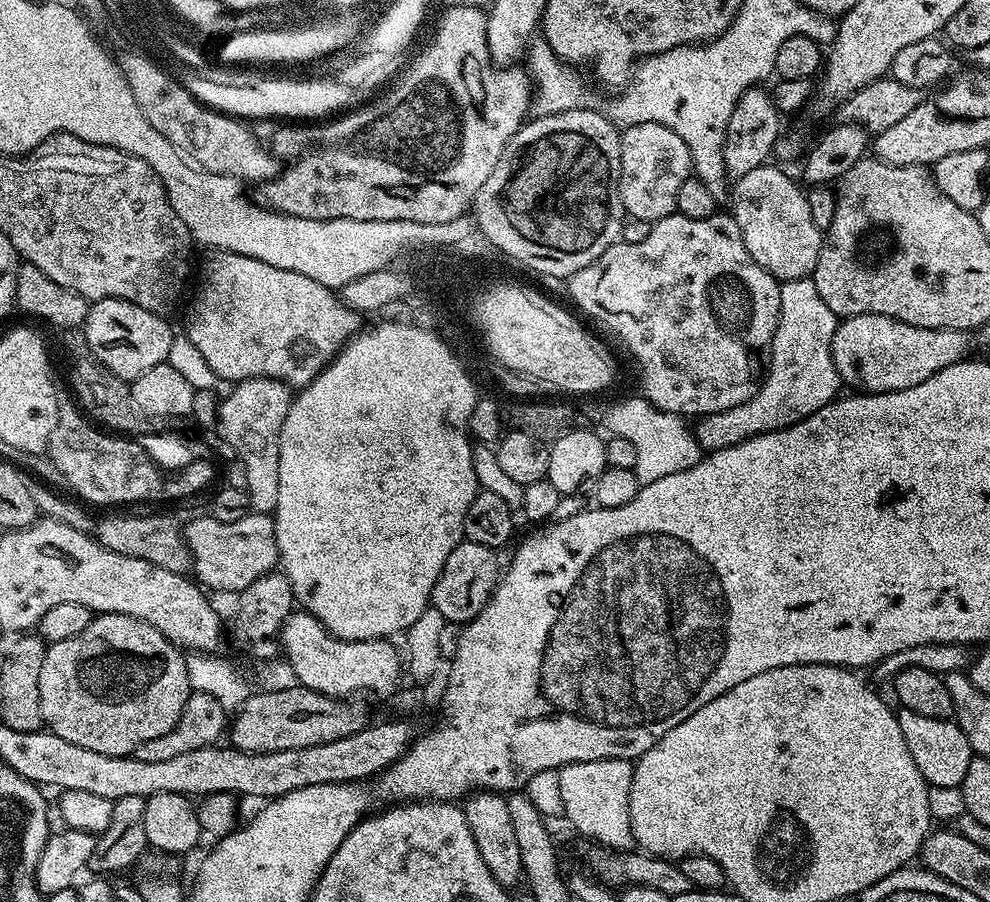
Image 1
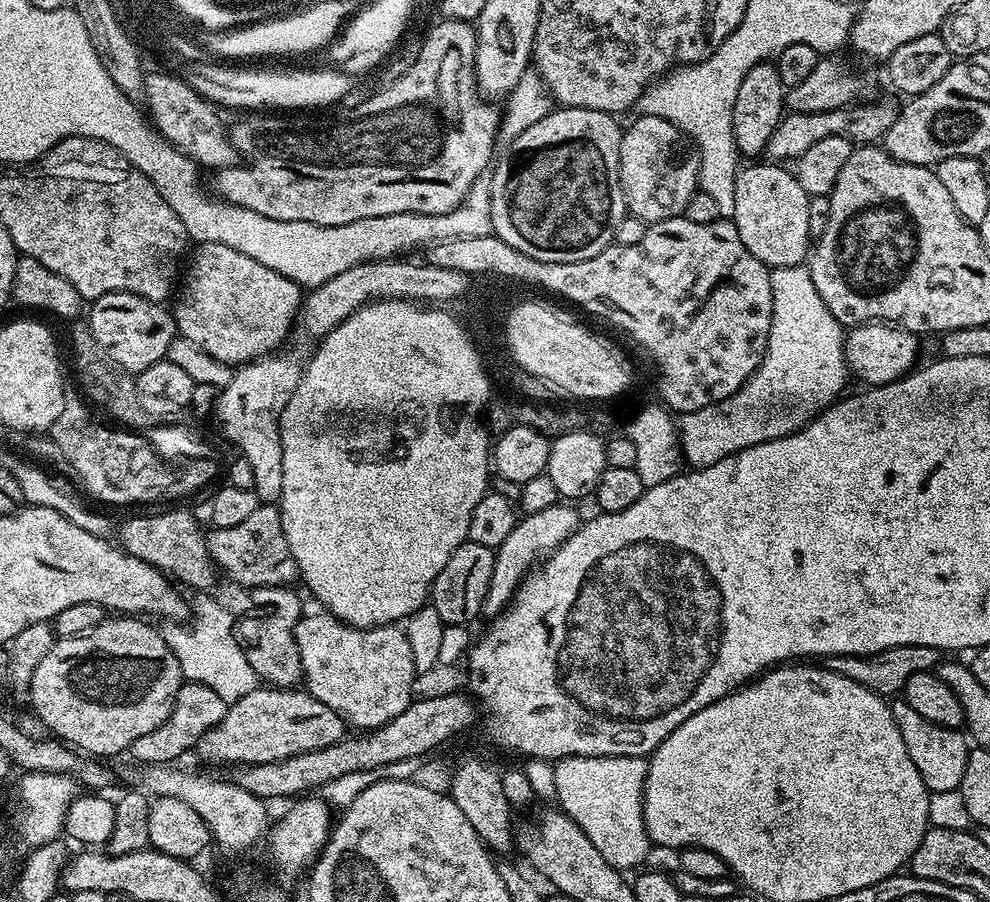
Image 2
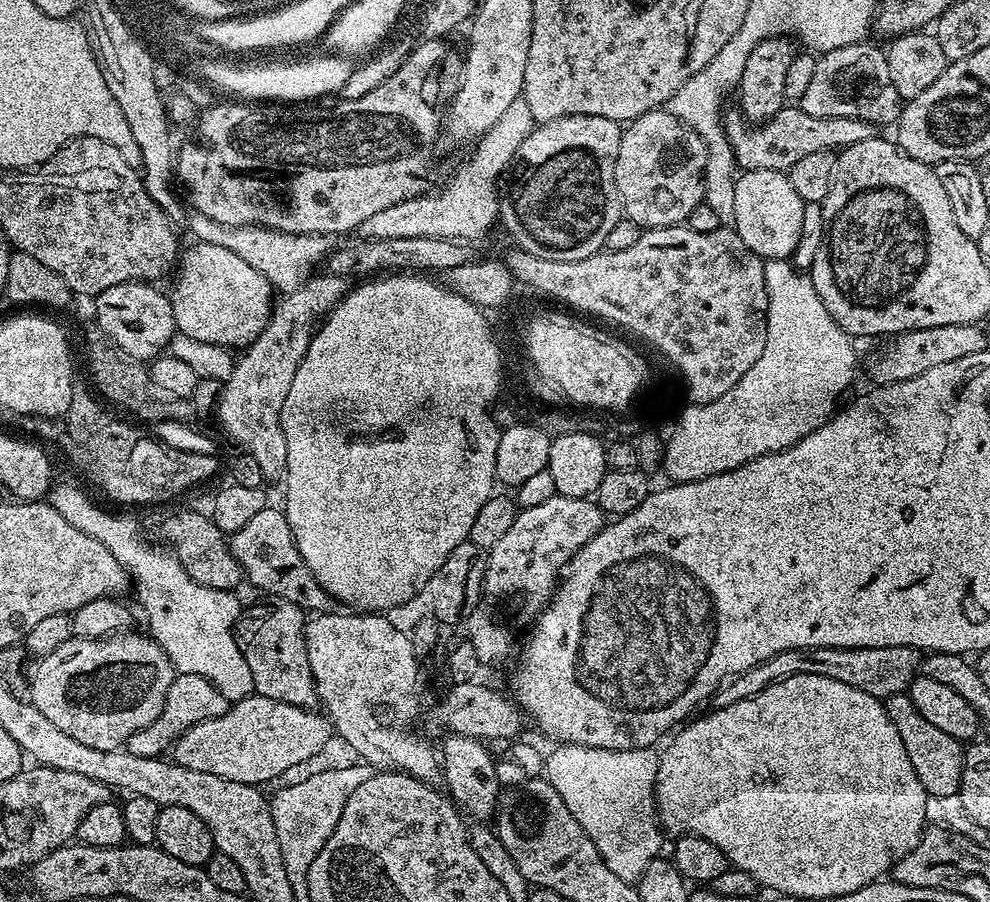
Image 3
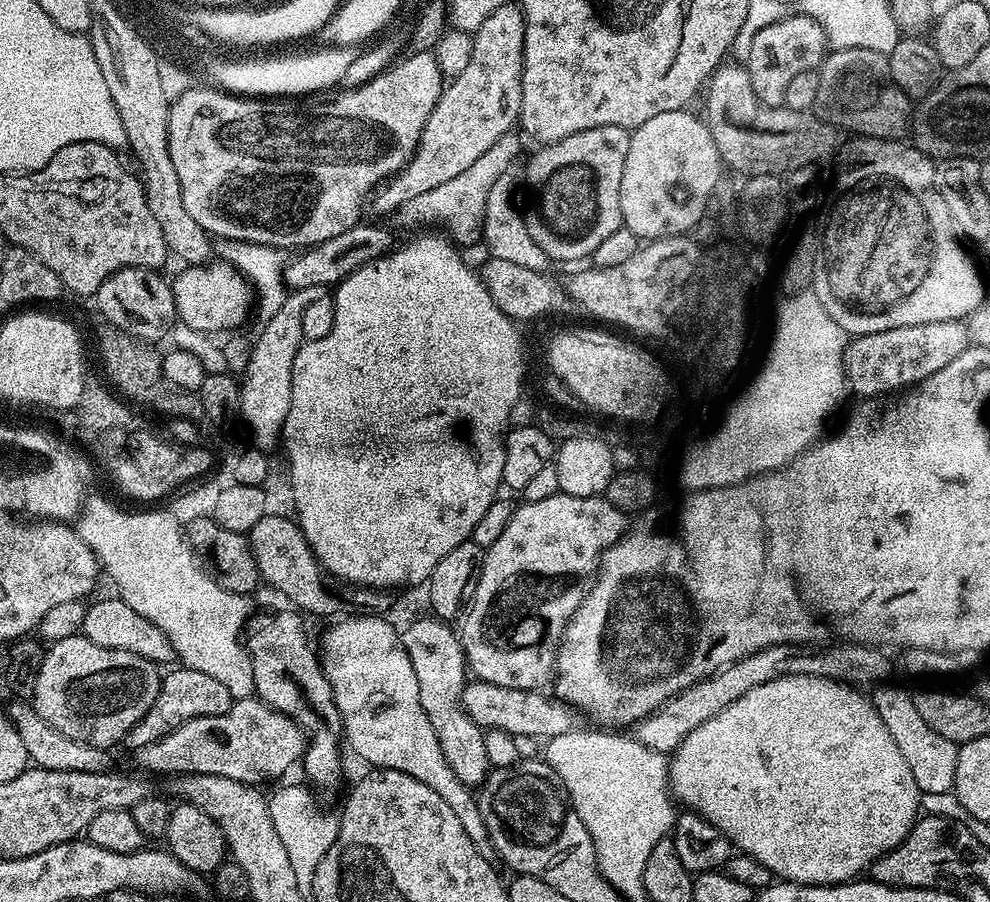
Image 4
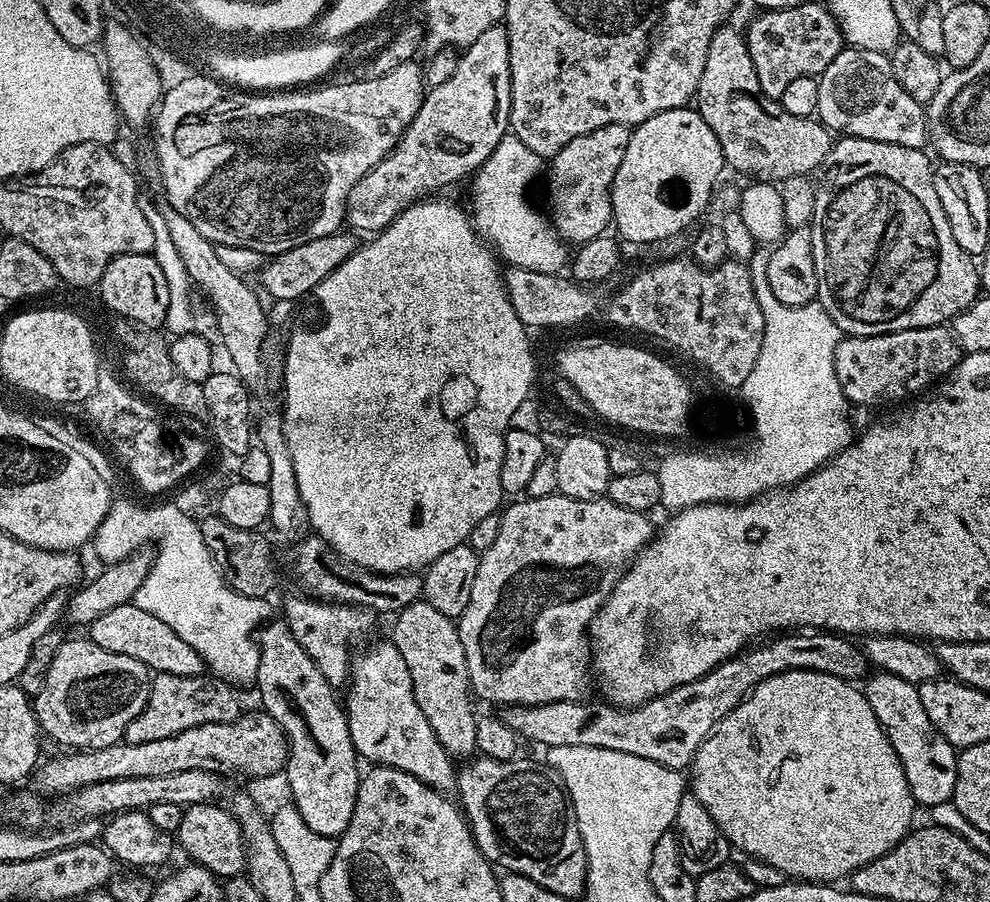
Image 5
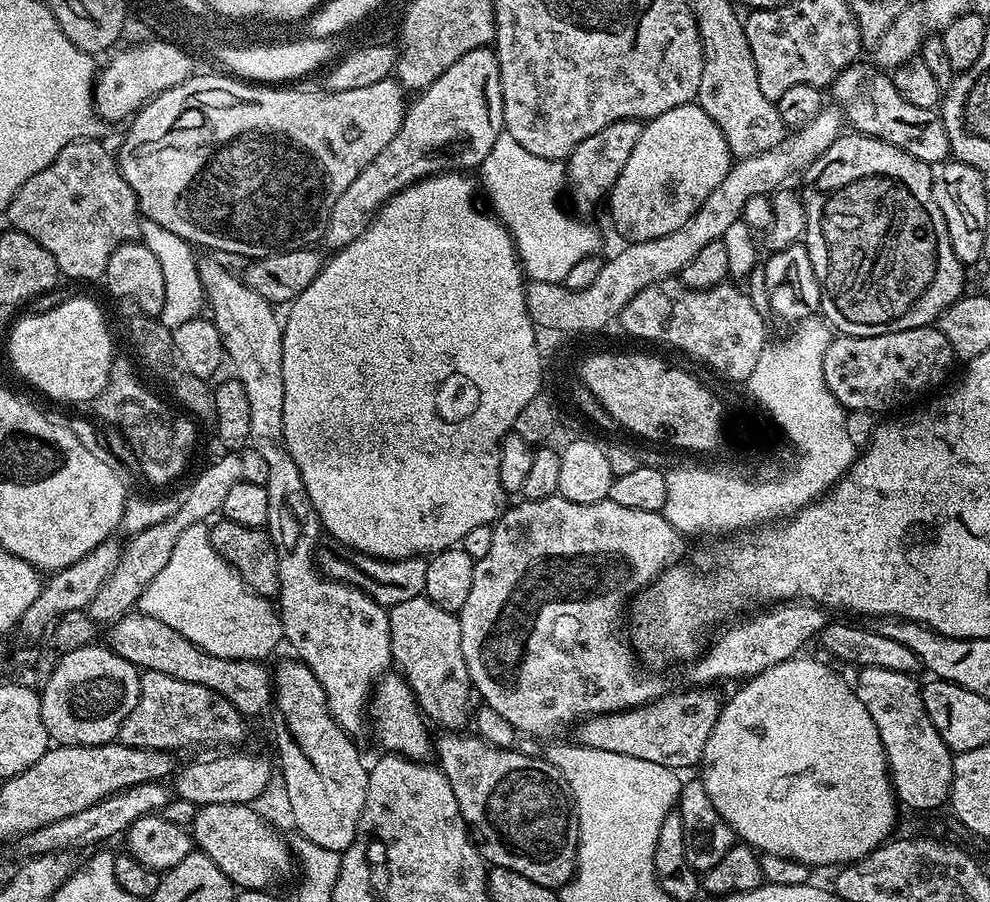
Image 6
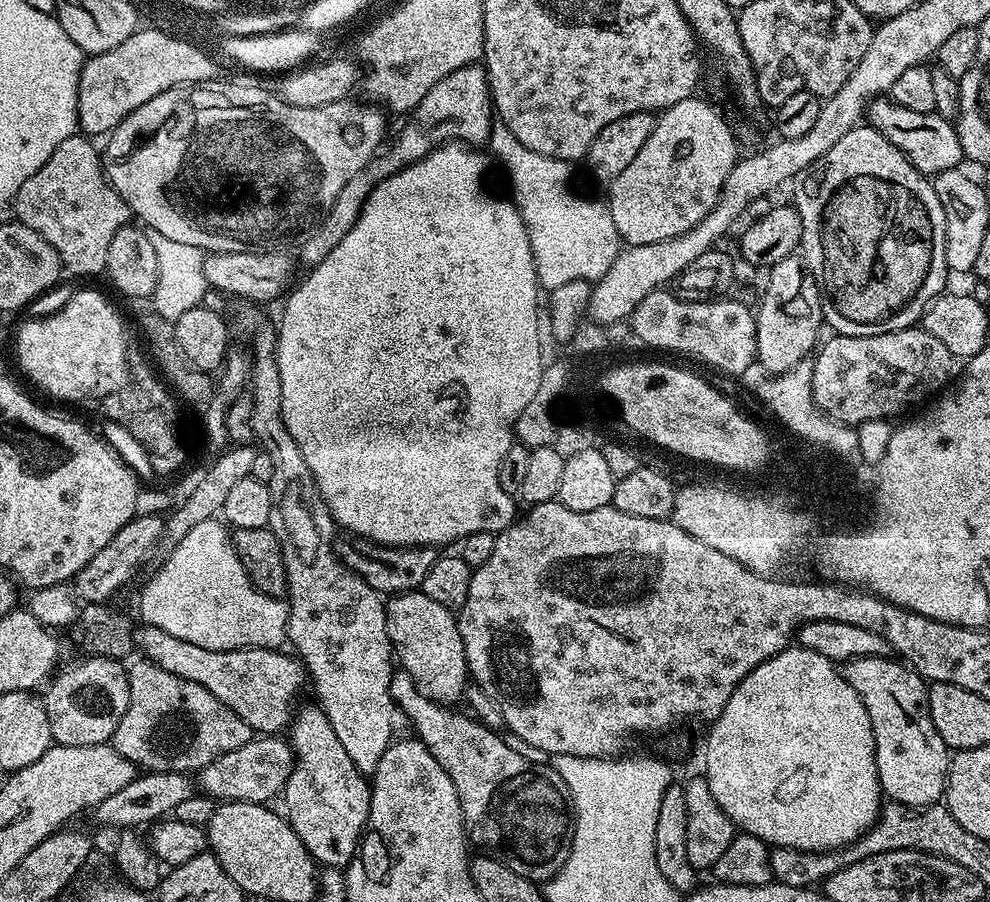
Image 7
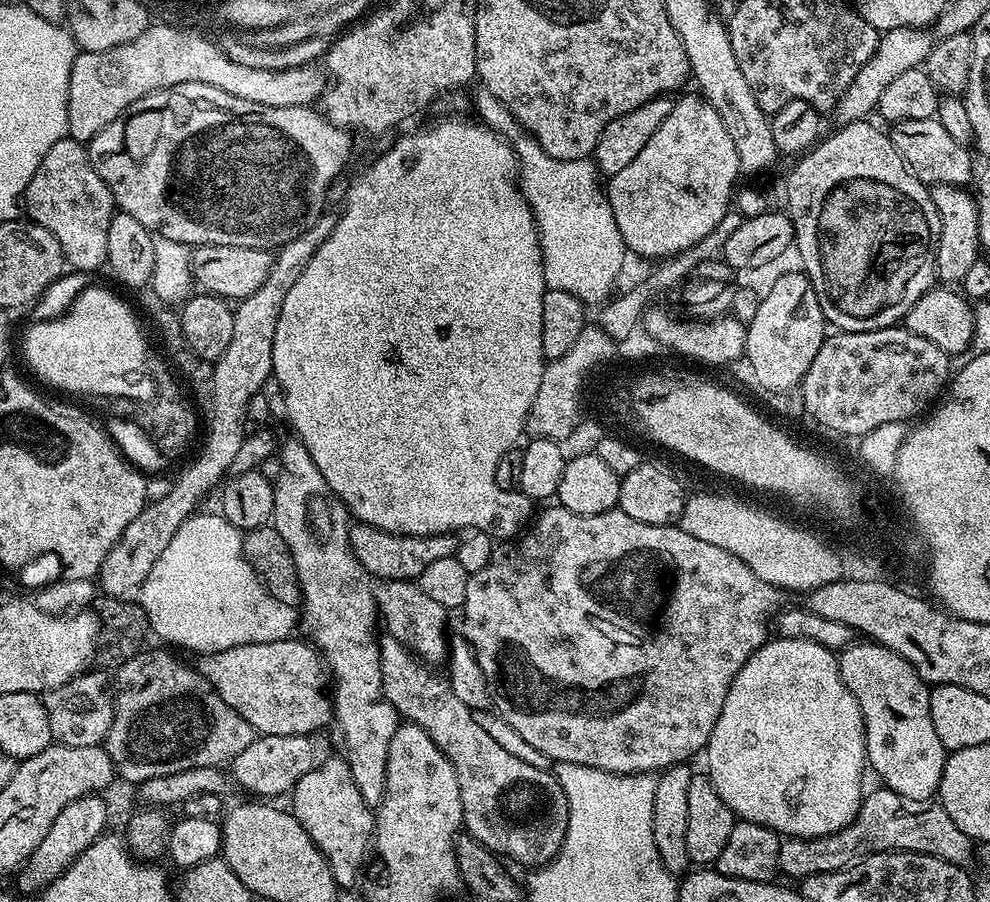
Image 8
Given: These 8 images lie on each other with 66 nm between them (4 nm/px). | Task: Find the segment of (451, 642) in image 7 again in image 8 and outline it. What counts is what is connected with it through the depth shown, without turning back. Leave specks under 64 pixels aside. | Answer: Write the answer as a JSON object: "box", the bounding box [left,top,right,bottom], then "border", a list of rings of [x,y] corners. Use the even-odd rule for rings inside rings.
{"box":[375,580,450,666],"border":[[[381,580],[375,585],[376,610],[386,627],[387,635],[398,638],[412,652],[429,666],[440,666],[450,656],[450,635],[448,636],[449,613],[438,602],[426,595],[419,583],[407,580]]]}

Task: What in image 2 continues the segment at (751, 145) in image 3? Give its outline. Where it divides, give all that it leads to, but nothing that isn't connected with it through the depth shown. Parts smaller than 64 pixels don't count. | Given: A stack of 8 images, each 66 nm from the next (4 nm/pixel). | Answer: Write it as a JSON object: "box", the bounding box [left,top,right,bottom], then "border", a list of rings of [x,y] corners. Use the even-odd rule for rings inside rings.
{"box":[766,99,898,162],"border":[[[873,99],[871,102],[857,102],[847,108],[835,108],[825,112],[788,112],[774,130],[766,149],[766,156],[772,162],[792,162],[801,156],[814,142],[827,136],[844,136],[860,146],[872,146],[883,141],[886,130],[894,126],[898,104],[892,100]]]}

